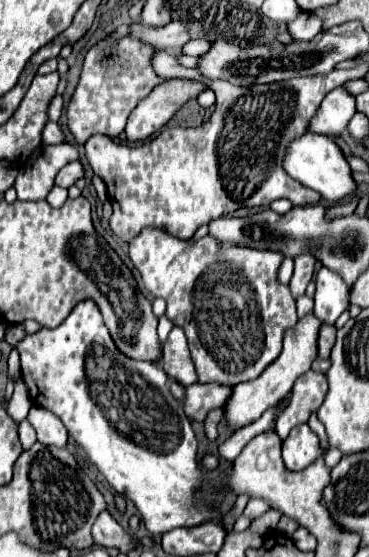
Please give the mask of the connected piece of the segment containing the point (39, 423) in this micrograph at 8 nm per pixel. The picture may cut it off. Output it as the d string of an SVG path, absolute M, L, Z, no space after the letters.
M34 404L30 408L28 422L34 426L34 430L38 434L38 442L48 444L48 446L58 446L58 448L66 446L68 430L64 428L64 424L52 412Z

